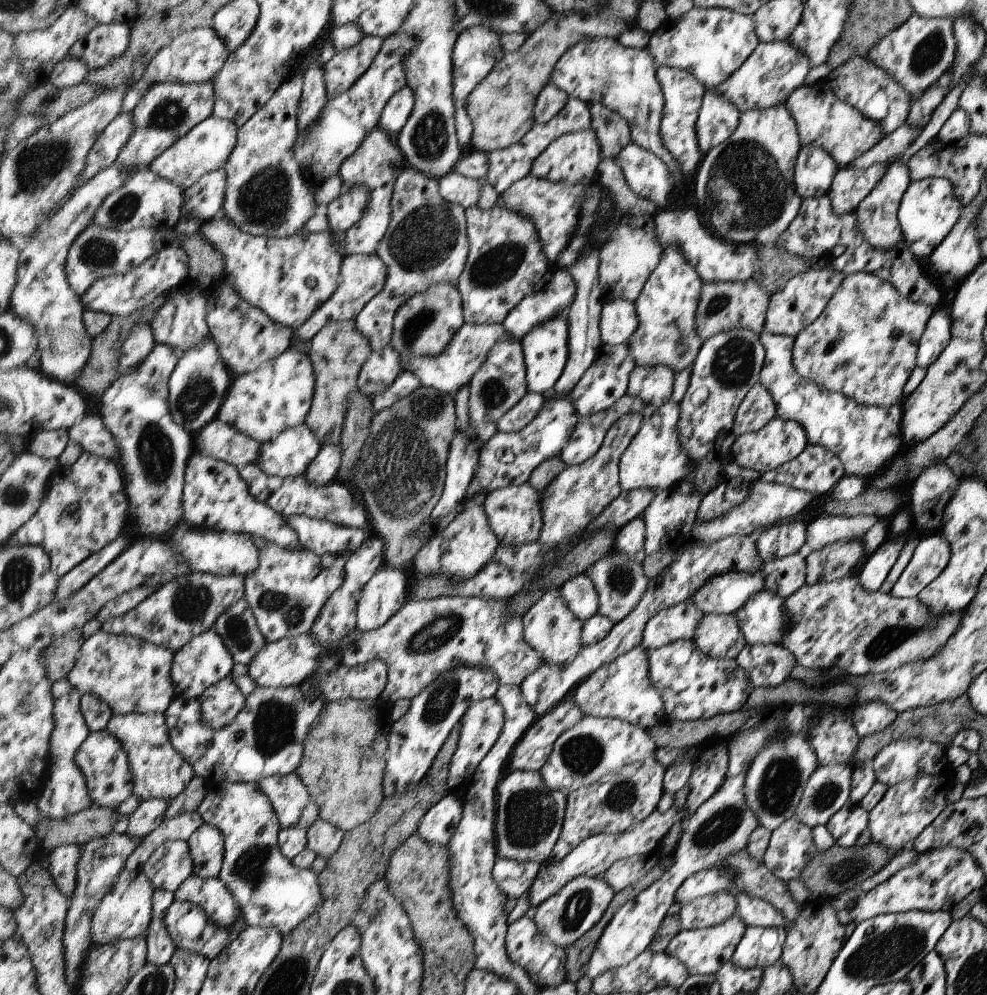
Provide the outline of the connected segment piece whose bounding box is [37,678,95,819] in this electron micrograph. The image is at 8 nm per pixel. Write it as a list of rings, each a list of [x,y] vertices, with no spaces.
[[[68,679],[59,680],[53,688],[56,700],[55,714],[57,730],[54,731],[50,766],[48,766],[48,782],[39,800],[38,809],[46,817],[65,819],[94,806],[95,800],[85,772],[80,768],[77,756],[86,739],[92,734],[90,725],[83,713],[83,693]]]

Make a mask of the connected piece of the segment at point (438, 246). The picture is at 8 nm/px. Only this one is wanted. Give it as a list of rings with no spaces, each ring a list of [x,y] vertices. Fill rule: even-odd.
[[[410,166],[402,172],[395,184],[392,196],[392,220],[389,223],[388,234],[381,240],[376,250],[376,254],[385,261],[388,267],[388,282],[384,290],[354,320],[358,330],[368,338],[373,351],[384,350],[390,345],[393,336],[393,320],[398,310],[415,294],[429,290],[436,283],[458,284],[460,276],[464,274],[465,267],[468,266],[469,237],[466,214],[468,212],[462,208],[462,205],[442,198],[439,179],[427,177]]]

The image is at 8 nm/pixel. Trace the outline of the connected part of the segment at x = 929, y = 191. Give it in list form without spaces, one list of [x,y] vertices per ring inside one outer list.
[[[932,177],[911,181],[901,198],[897,219],[899,220],[904,242],[912,249],[914,256],[929,270],[930,254],[942,244],[960,218],[962,206],[954,192],[954,184],[942,177]]]

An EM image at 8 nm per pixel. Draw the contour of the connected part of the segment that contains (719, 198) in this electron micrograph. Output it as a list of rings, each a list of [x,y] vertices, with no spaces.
[[[786,105],[769,109],[752,109],[741,113],[736,130],[720,145],[711,148],[698,167],[694,182],[696,208],[702,212],[704,224],[727,241],[751,243],[755,246],[774,245],[775,240],[790,226],[802,202],[796,187],[797,156],[802,148],[797,123]]]

